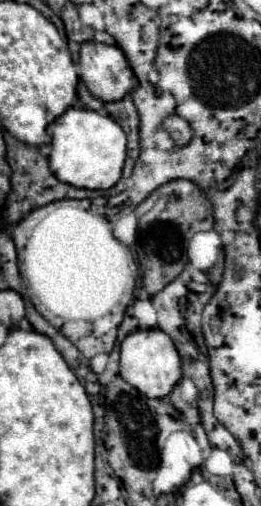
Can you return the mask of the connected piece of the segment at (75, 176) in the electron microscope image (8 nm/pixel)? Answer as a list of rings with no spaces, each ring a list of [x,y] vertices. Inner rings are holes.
[[[69,108],[53,124],[49,124],[49,134],[53,138],[49,166],[61,182],[91,190],[107,190],[119,182],[127,140],[125,132],[121,132],[121,126],[111,116],[87,108]]]

